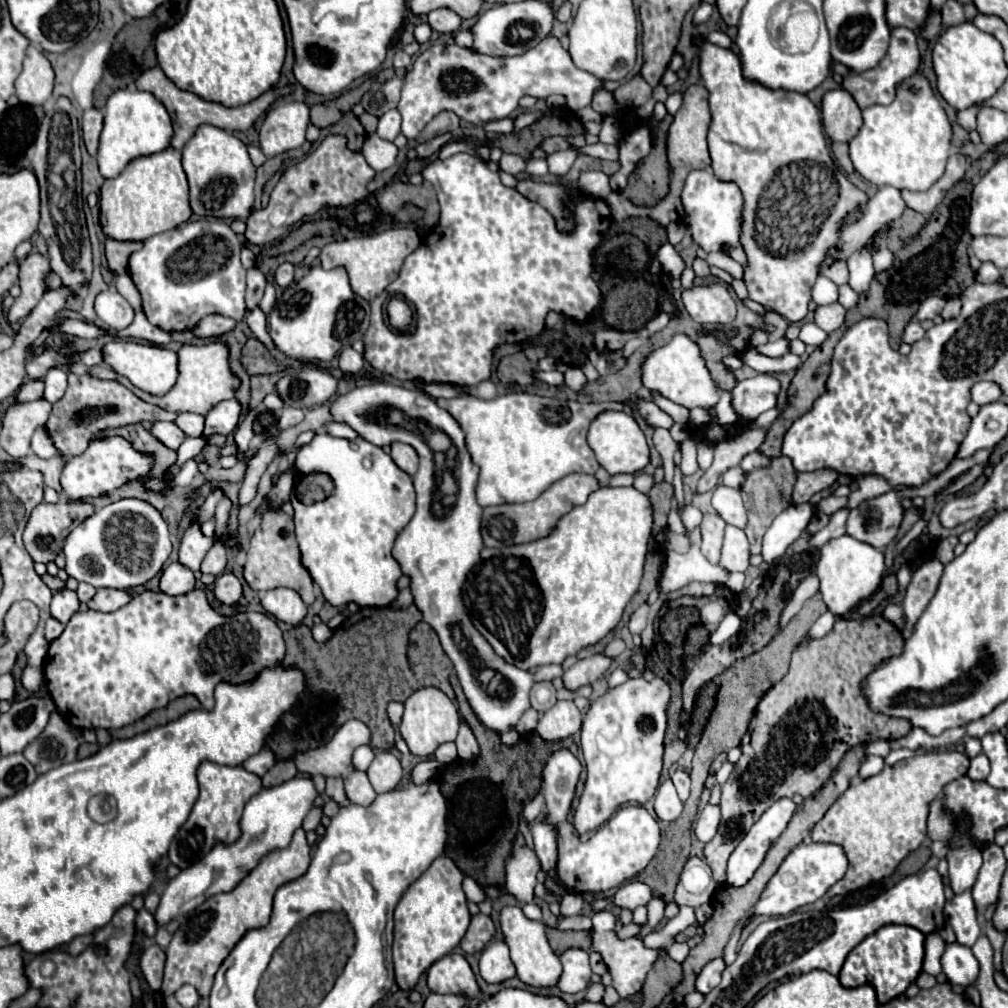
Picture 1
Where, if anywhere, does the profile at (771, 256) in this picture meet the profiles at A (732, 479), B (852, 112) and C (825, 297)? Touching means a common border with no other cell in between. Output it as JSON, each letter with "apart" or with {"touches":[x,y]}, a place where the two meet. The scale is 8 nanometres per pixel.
{"A":"apart","B":{"touches":[823,126]},"C":{"touches":[812,287]}}

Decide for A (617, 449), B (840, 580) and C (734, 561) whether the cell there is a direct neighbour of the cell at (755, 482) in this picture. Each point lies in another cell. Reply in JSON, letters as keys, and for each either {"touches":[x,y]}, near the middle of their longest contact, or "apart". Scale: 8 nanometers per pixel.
{"A":"apart","B":"apart","C":{"touches":[748,541]}}

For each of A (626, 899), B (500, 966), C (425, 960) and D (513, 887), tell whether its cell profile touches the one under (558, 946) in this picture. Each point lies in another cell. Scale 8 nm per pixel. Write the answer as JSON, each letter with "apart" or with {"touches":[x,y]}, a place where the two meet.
{"A":"apart","B":"apart","C":"apart","D":"apart"}

